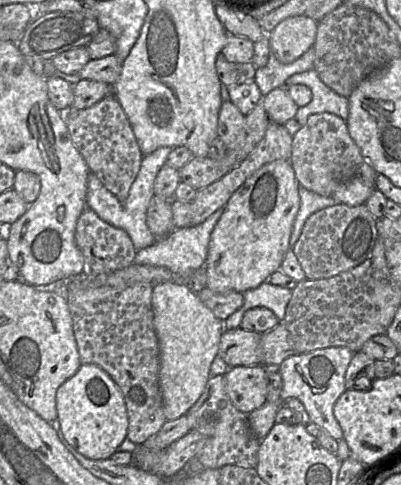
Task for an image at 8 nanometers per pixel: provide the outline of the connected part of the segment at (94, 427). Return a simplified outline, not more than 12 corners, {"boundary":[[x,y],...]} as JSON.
{"boundary":[[82,364],[56,393],[67,442],[107,460],[127,438],[121,391]]}

